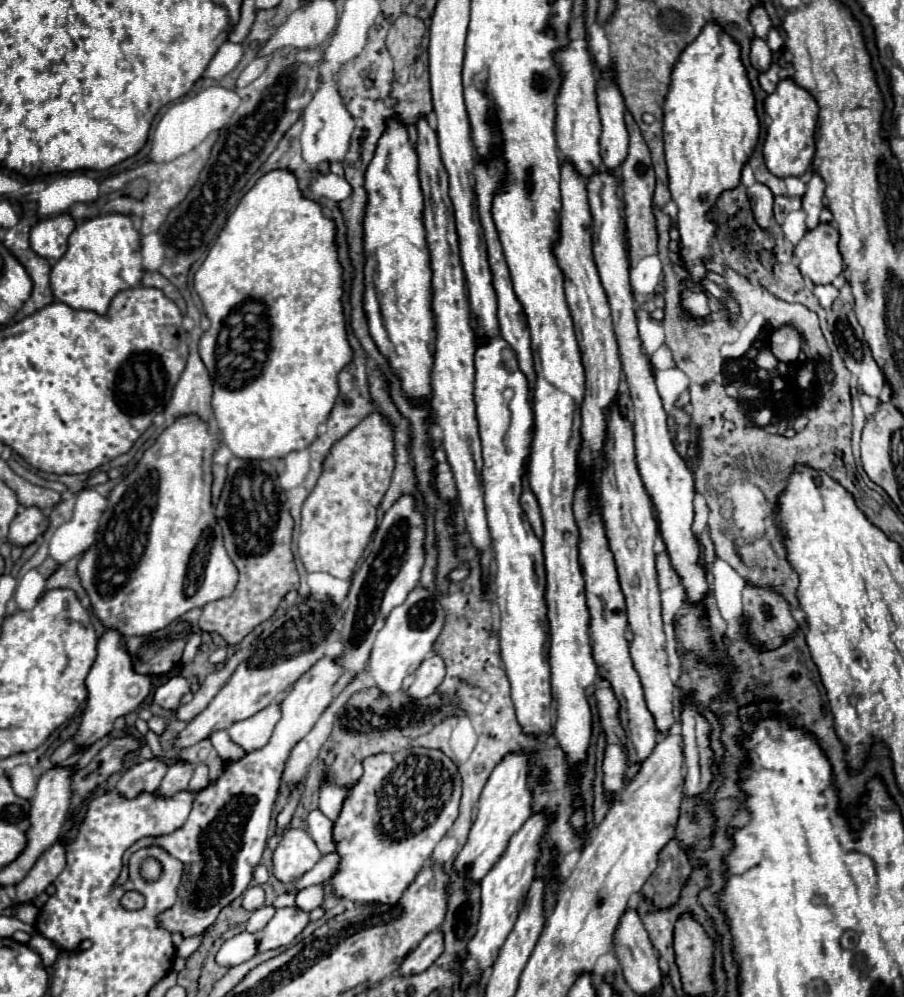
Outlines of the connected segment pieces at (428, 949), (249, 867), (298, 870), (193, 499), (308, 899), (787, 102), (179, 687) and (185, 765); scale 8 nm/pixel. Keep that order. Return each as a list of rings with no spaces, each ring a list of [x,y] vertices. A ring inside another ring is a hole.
[[[436,929],[432,933],[428,933],[420,945],[408,953],[408,957],[404,959],[404,963],[400,965],[400,975],[402,977],[410,977],[410,975],[418,975],[422,971],[426,971],[442,953],[444,945],[442,945],[442,933]]]
[[[324,657],[322,661],[314,663],[314,669],[308,669],[294,683],[288,697],[278,703],[278,707],[282,709],[282,717],[274,727],[270,741],[262,749],[246,753],[238,761],[228,761],[222,775],[206,789],[196,793],[192,811],[182,829],[176,829],[174,833],[162,837],[142,837],[124,853],[122,873],[116,879],[116,885],[122,885],[128,879],[128,857],[136,849],[146,845],[158,845],[166,849],[184,865],[186,881],[182,875],[176,905],[156,917],[158,927],[170,933],[182,933],[184,937],[204,935],[216,921],[218,913],[248,889],[252,873],[260,863],[268,839],[272,805],[280,789],[282,771],[288,761],[290,749],[314,727],[324,709],[334,701],[340,689],[342,675],[344,669],[336,663],[336,657]]]
[[[288,829],[272,855],[272,873],[282,883],[292,883],[310,871],[322,853],[304,829]]]
[[[196,415],[180,417],[164,429],[136,469],[126,475],[108,497],[108,509],[98,521],[96,541],[78,563],[78,577],[98,621],[106,629],[118,631],[124,639],[132,635],[146,637],[164,629],[186,611],[228,597],[238,583],[238,569],[224,549],[222,529],[216,523],[210,501],[210,467],[216,443],[218,439]]]
[[[312,885],[312,887],[306,887],[306,889],[296,893],[296,903],[294,905],[302,911],[312,911],[312,909],[320,907],[320,903],[322,903],[322,887]]]
[[[784,79],[778,83],[776,91],[766,97],[764,109],[772,123],[768,125],[766,131],[766,141],[764,141],[764,159],[766,167],[776,175],[776,177],[802,177],[814,157],[814,127],[816,127],[816,115],[818,115],[818,105],[810,93],[806,93],[802,87],[798,87],[792,79]]]
[[[176,675],[176,677],[170,677],[164,685],[160,685],[154,693],[154,701],[162,707],[162,709],[168,709],[168,711],[176,711],[180,707],[180,699],[190,691],[190,683],[182,677],[182,675]]]
[[[180,761],[176,765],[172,765],[168,769],[168,773],[164,775],[162,783],[158,785],[158,789],[154,791],[156,797],[172,797],[178,791],[184,791],[188,787],[188,781],[192,777],[194,765],[188,761]]]

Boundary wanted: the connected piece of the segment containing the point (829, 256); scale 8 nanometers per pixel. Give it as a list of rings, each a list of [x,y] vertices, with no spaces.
[[[820,223],[816,229],[808,231],[796,245],[794,255],[800,261],[802,275],[816,285],[832,283],[844,269],[834,223]]]

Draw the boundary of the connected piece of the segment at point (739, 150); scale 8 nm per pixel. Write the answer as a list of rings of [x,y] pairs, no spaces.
[[[708,21],[700,35],[686,45],[680,53],[678,61],[672,67],[670,75],[670,89],[664,101],[664,143],[666,143],[666,165],[670,177],[670,191],[672,199],[678,205],[678,231],[682,237],[680,253],[690,271],[692,281],[700,281],[706,275],[706,255],[714,255],[710,245],[716,225],[708,221],[706,213],[714,205],[716,197],[726,191],[734,189],[740,183],[740,173],[744,163],[750,159],[754,145],[758,141],[760,125],[756,115],[756,99],[752,93],[752,85],[748,81],[746,67],[740,59],[740,45],[716,23]]]

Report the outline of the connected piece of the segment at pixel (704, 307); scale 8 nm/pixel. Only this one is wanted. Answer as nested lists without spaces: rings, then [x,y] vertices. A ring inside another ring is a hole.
[[[690,285],[682,295],[684,307],[692,317],[706,317],[710,313],[710,303],[702,291],[698,291],[694,285]]]

